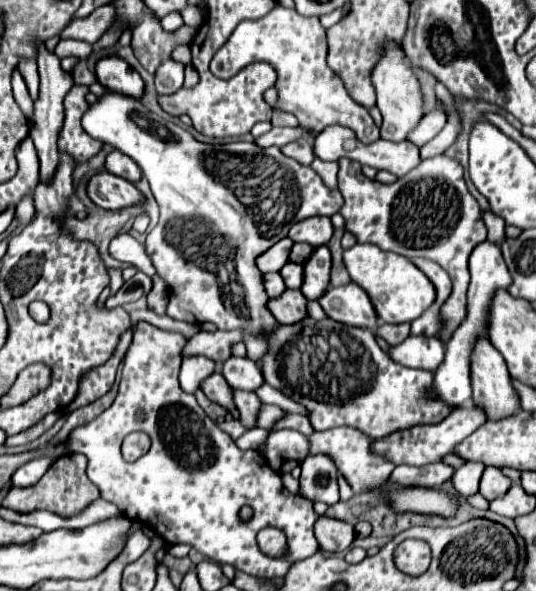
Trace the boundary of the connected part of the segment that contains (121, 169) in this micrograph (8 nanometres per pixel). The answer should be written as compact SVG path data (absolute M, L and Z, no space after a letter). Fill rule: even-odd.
M118 150L108 154L106 170L116 174L116 176L120 176L120 178L130 180L130 182L140 182L142 180L142 170L138 168L138 164L132 158L128 158L122 152L118 152Z

